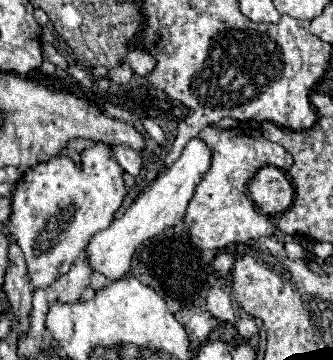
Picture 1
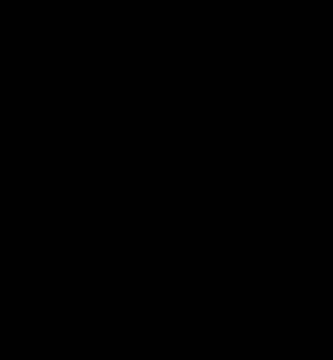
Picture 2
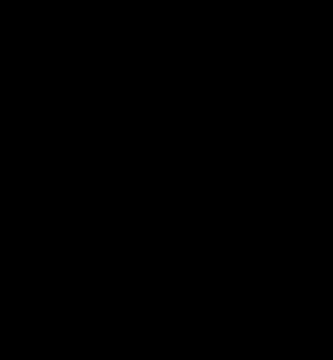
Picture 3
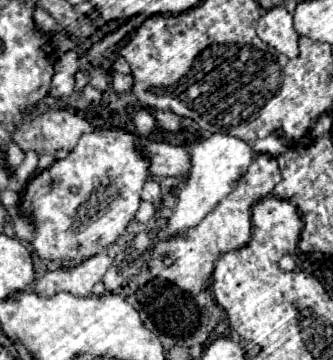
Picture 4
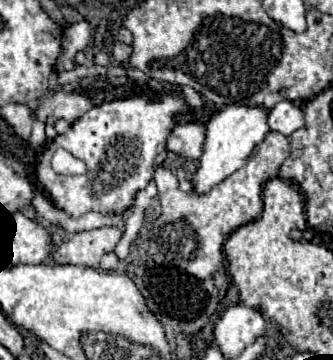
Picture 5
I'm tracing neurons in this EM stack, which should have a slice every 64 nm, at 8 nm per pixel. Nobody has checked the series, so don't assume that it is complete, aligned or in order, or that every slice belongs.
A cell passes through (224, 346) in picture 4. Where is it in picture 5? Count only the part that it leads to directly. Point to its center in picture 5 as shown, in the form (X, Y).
(241, 326)

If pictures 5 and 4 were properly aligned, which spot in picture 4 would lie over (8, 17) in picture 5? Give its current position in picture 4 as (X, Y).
(3, 39)

